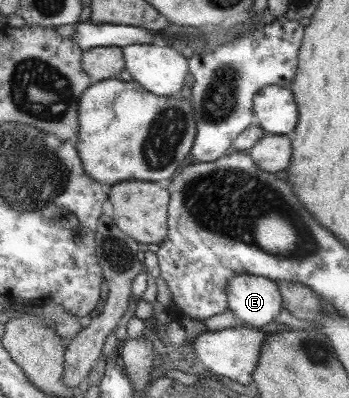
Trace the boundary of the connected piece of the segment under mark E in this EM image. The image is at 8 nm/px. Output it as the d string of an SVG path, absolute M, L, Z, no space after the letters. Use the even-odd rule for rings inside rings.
M235 275L225 285L227 309L237 321L260 329L278 318L281 295L277 283L262 276Z

